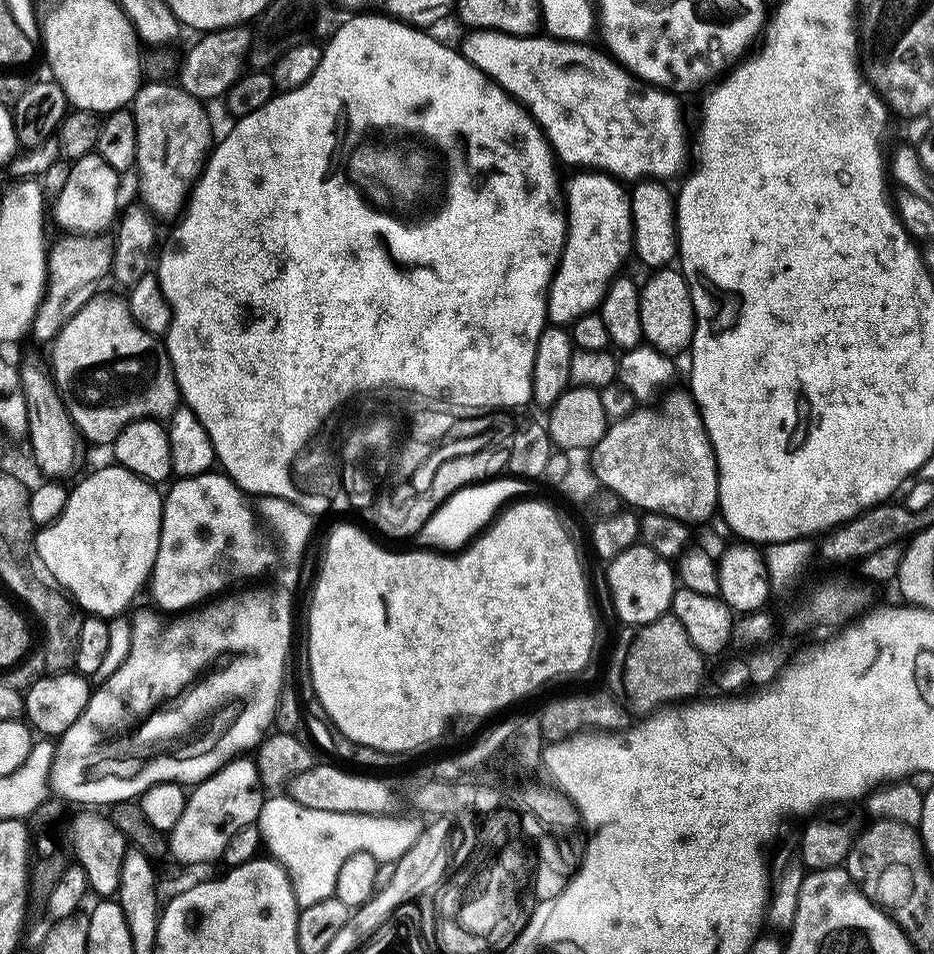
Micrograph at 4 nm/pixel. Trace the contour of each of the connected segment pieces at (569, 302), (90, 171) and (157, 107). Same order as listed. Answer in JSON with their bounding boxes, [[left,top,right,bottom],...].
[[548,170,634,326],[50,154,121,237],[130,83,214,217]]

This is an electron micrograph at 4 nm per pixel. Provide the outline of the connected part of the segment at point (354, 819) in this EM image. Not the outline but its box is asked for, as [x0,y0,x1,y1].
[258,794,421,908]

